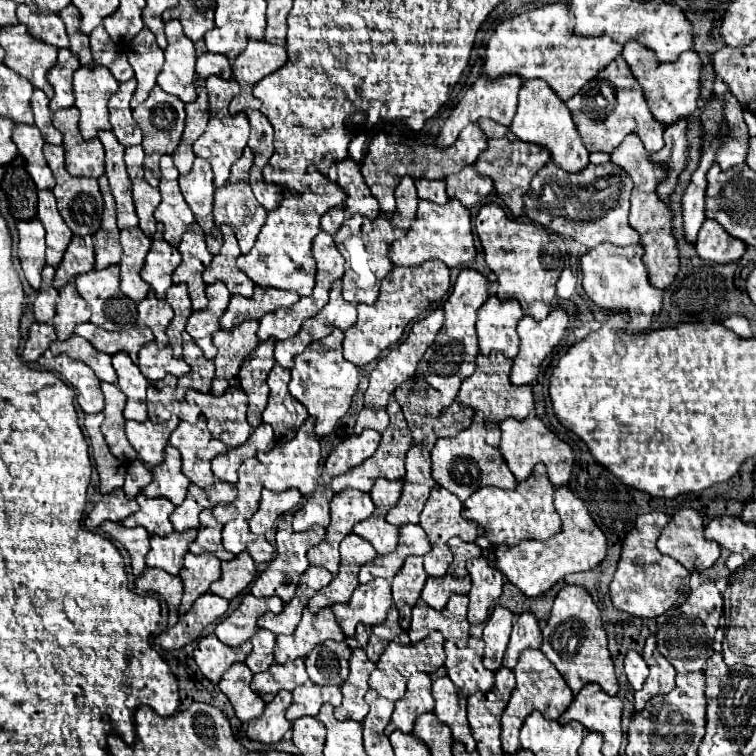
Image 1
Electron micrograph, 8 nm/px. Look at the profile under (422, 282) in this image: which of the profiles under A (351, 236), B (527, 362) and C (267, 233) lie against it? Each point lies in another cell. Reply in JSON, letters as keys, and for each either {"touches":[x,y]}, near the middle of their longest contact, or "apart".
{"A":{"touches":[379,290]},"B":"apart","C":"apart"}

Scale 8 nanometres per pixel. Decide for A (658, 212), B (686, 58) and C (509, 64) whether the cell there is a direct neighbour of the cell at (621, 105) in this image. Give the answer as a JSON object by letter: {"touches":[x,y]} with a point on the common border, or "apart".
{"A":{"touches":[640,140]},"B":{"touches":[642,91]},"C":{"touches":[593,78]}}

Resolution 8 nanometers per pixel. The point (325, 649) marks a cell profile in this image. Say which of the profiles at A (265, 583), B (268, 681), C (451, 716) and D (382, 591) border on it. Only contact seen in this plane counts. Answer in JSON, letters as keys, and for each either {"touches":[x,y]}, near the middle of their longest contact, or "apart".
{"A":"apart","B":{"touches":[306,669]},"C":"apart","D":{"touches":[356,627]}}

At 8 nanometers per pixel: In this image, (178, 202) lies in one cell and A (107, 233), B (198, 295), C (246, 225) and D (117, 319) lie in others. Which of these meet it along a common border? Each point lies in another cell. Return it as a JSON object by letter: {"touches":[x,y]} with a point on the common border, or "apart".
{"A":"apart","B":{"touches":[184,233]},"C":"apart","D":"apart"}

